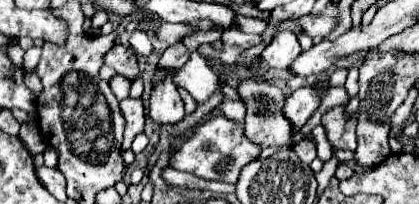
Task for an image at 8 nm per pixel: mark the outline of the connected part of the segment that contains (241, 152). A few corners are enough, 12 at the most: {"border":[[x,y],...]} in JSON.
{"border":[[225,116],[197,124],[175,170],[235,184],[261,152]]}

